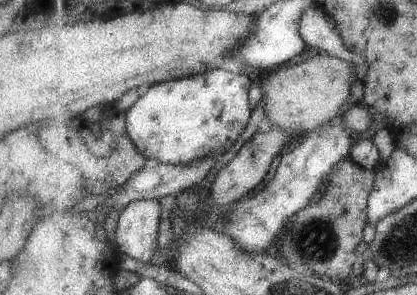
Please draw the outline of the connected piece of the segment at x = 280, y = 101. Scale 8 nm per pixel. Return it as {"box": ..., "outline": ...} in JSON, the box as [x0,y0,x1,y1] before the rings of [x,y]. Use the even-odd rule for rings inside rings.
{"box":[263,55,356,133],"outline":[[[316,55],[291,67],[270,73],[263,83],[265,113],[275,127],[294,133],[312,132],[342,115],[342,107],[352,97],[356,67],[334,55]]]}

